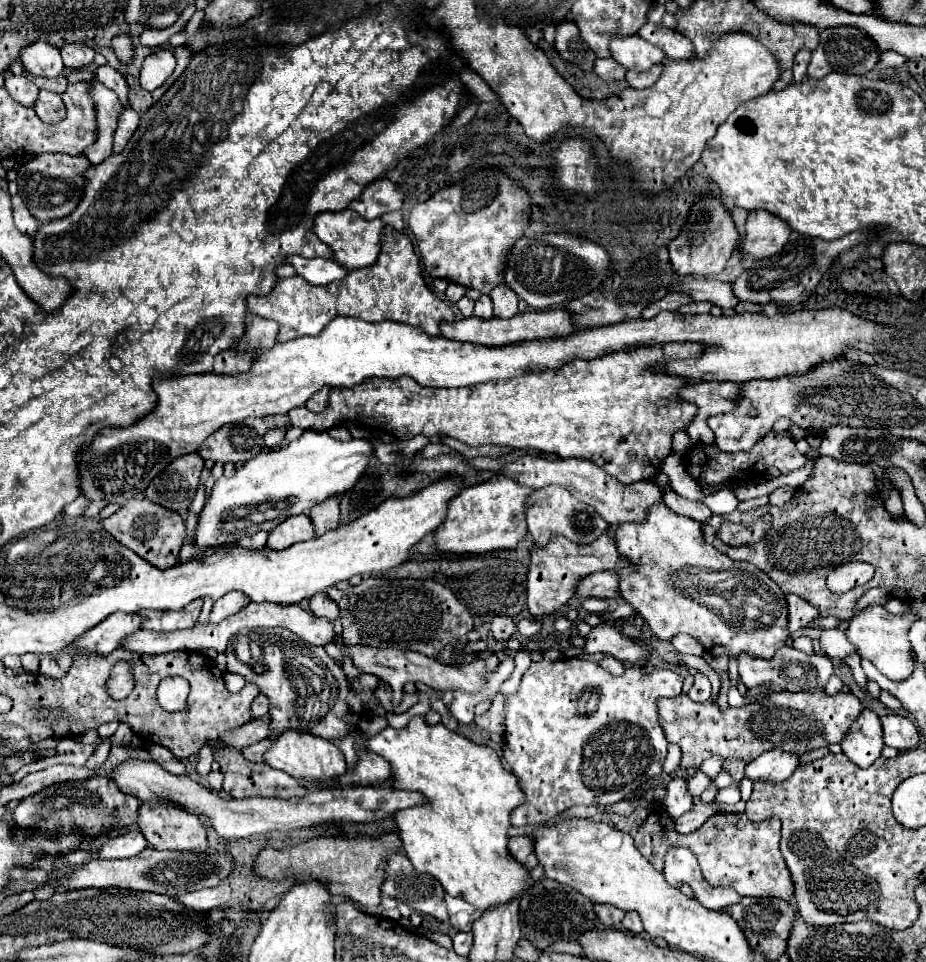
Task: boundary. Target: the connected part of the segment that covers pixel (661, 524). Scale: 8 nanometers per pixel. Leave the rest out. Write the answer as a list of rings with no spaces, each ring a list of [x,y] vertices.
[[[655,502],[653,506],[649,506],[647,516],[645,516],[643,522],[623,522],[623,524],[619,524],[619,528],[615,532],[615,546],[617,546],[619,556],[623,560],[631,562],[629,568],[623,568],[619,572],[619,576],[621,576],[621,582],[619,582],[621,596],[635,608],[635,612],[639,612],[645,618],[645,622],[653,630],[655,638],[659,638],[659,640],[671,640],[675,634],[683,632],[683,634],[689,634],[695,640],[699,640],[705,646],[707,652],[723,652],[725,650],[725,656],[729,656],[729,654],[741,654],[743,652],[743,654],[751,654],[755,658],[773,658],[773,654],[781,646],[785,646],[785,642],[789,638],[789,632],[787,632],[787,604],[785,604],[785,594],[781,592],[781,588],[765,572],[761,572],[753,564],[749,564],[749,562],[733,562],[733,560],[729,560],[729,556],[721,554],[711,544],[707,544],[699,522],[675,514],[665,502]]]

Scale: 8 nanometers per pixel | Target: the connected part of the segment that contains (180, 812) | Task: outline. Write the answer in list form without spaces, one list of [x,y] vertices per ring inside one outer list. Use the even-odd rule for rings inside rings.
[[[143,802],[139,808],[137,824],[155,850],[181,850],[181,852],[207,852],[207,830],[203,822],[195,816],[185,812],[183,808],[177,808],[173,804],[157,804],[157,802]]]

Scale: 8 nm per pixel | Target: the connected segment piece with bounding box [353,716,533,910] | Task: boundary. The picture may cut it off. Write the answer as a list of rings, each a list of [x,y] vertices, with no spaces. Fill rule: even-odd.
[[[423,716],[395,730],[387,726],[375,736],[363,736],[353,730],[363,750],[383,756],[391,764],[391,782],[387,786],[407,792],[423,792],[427,804],[397,810],[393,814],[403,852],[417,872],[431,874],[441,882],[447,894],[463,894],[475,908],[507,902],[533,886],[529,872],[507,852],[507,828],[511,810],[523,802],[515,776],[503,768],[499,754],[447,730],[443,724],[427,724]]]

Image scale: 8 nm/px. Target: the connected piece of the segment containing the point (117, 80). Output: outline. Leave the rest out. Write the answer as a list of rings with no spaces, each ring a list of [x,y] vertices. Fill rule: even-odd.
[[[109,64],[99,66],[97,72],[95,72],[95,80],[105,84],[107,88],[111,88],[119,96],[119,100],[127,106],[127,92],[129,92],[129,88],[127,88],[127,82],[125,82],[125,78],[123,78],[123,74],[119,70],[111,68]]]

